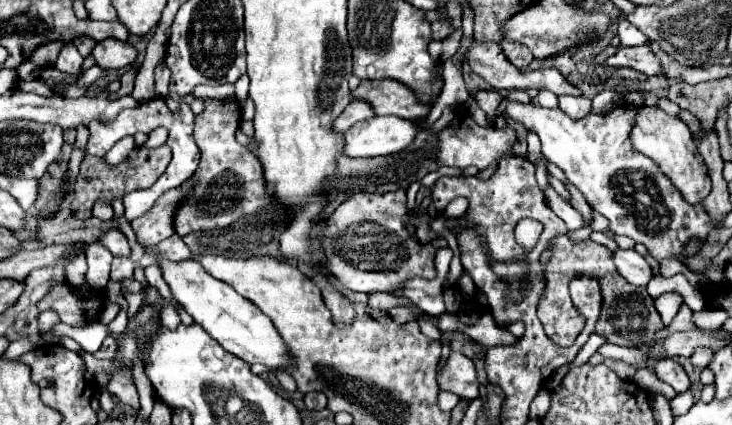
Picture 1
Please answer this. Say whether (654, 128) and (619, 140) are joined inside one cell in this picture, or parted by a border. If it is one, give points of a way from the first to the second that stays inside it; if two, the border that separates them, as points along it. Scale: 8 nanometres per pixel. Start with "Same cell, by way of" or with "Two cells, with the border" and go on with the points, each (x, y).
Two cells, with the border (638, 107), (636, 124), (634, 124), (630, 136), (633, 147), (649, 157), (649, 159), (653, 159), (661, 168), (661, 171), (671, 180)

